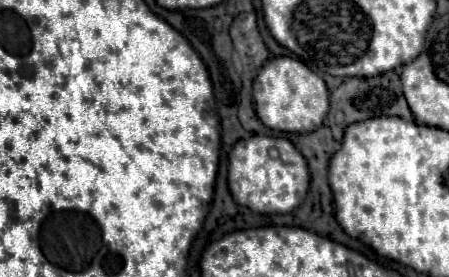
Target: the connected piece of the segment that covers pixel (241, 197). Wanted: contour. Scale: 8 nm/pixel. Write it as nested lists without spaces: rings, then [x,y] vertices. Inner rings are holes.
[[[253,135],[235,143],[229,153],[229,191],[233,199],[261,215],[291,213],[299,207],[309,189],[307,161],[289,139]]]

